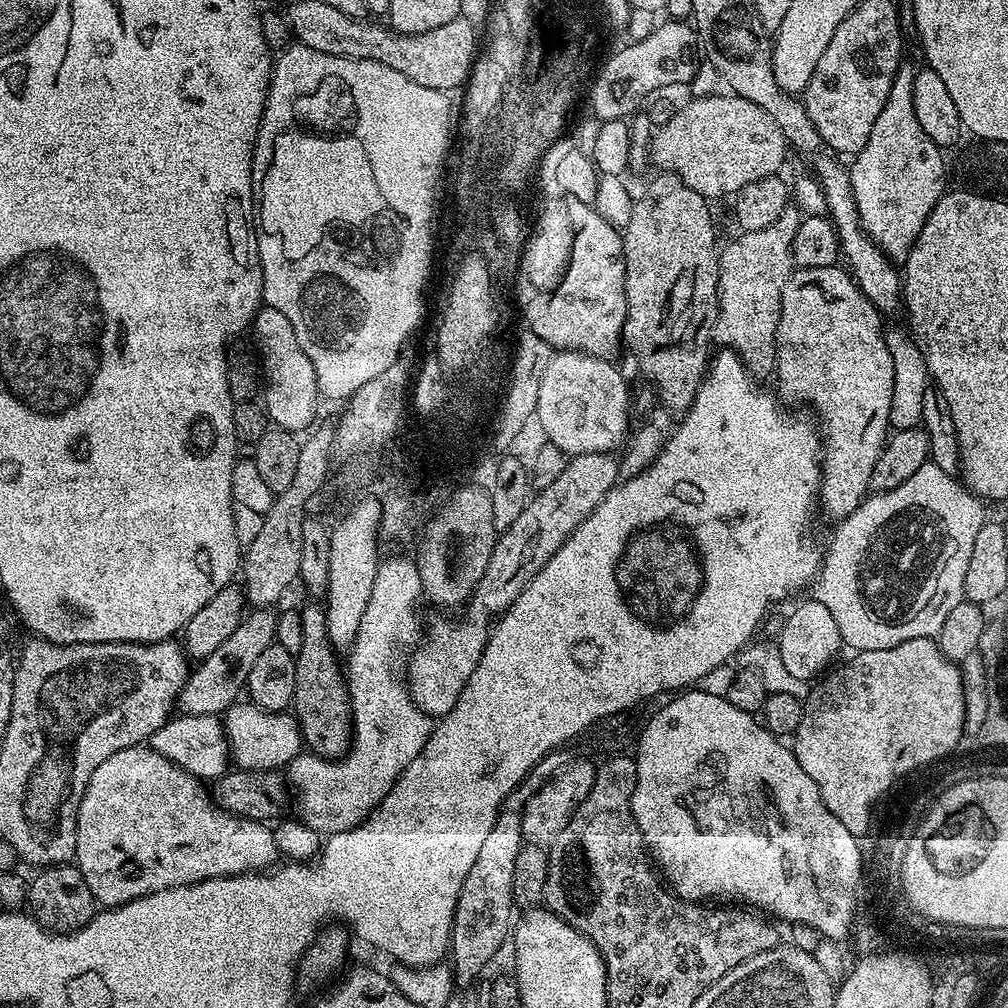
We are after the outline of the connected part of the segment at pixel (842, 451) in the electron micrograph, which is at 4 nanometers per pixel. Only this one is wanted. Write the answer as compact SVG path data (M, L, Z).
M833 266L831 268L800 268L799 270L793 271L792 277L786 282L786 290L782 290L780 317L778 318L778 330L776 331L776 366L774 369L774 381L776 380L777 386L780 387L780 392L778 391L779 399L784 402L787 402L788 399L792 399L801 400L804 404L813 404L813 406L816 407L817 414L820 415L820 420L818 419L818 431L822 437L822 479L820 481L820 491L818 493L818 504L821 509L824 507L825 510L833 516L833 521L836 522L849 516L849 514L858 507L860 501L863 500L865 496L869 495L872 475L874 474L874 462L878 462L878 454L882 454L884 442L890 435L888 415L890 414L890 402L892 401L892 395L894 394L894 362L890 362L890 350L888 349L885 329L880 329L882 313L864 297L864 293L861 292L860 287L858 287L855 280L852 279L851 271L845 270L843 267L841 268L842 269L840 269L840 266Z

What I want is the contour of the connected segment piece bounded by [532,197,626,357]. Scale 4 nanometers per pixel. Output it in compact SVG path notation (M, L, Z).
M572 197L570 201L572 221L575 221L576 228L581 228L581 237L576 239L574 242L574 251L576 254L575 260L573 260L572 272L568 274L568 280L564 283L564 288L560 288L558 292L558 304L562 304L562 318L560 318L560 326L546 326L550 322L554 322L556 318L556 312L552 312L552 306L556 304L554 300L551 303L539 305L538 310L532 314L532 324L536 324L534 333L538 334L553 350L571 350L574 352L587 352L592 356L607 357L610 353L615 350L616 343L619 345L621 343L624 334L624 319L626 318L626 262L624 261L624 237L622 235L621 229L616 228L610 222L606 222L606 218L602 218L602 214L597 212L592 204L587 204L586 202L580 202L578 199Z

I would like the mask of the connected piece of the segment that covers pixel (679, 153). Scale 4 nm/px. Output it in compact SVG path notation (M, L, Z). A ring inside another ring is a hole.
M727 94L728 96L700 96L697 100L692 100L689 104L684 104L673 111L670 119L659 125L652 133L652 147L650 149L650 160L653 165L657 164L657 169L665 172L672 172L678 178L682 178L682 182L686 182L686 186L690 186L692 190L698 190L698 194L702 194L705 200L715 202L719 196L731 197L737 192L741 192L750 182L754 182L758 178L766 178L767 176L777 175L784 164L784 155L790 152L790 145L784 139L782 130L778 130L778 122L774 122L774 118L770 118L770 114L766 114L766 110L762 110L762 106L754 106L754 102L750 102L746 98L735 94Z

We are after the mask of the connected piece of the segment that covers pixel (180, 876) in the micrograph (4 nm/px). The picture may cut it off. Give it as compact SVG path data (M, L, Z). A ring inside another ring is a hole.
M137 746L118 750L118 754L110 754L94 774L90 774L90 782L86 786L86 794L78 806L76 815L76 855L74 864L85 878L86 886L93 895L95 903L104 908L115 908L117 904L125 904L137 900L140 896L148 896L158 890L177 888L183 884L197 884L203 880L215 880L217 876L240 876L249 870L268 870L277 863L278 851L272 837L273 829L267 823L250 820L246 816L235 816L216 803L213 793L206 789L205 781L179 767L173 760L162 758L150 746Z

